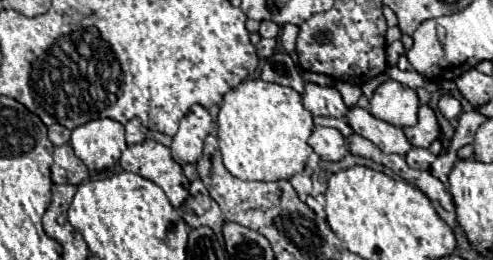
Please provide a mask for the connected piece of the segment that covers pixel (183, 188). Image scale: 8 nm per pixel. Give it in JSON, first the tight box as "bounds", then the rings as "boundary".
{"bounds":[119,139,189,209],"boundary":[[[153,139],[129,145],[119,163],[125,171],[157,183],[175,209],[179,209],[189,195],[189,179],[185,177],[181,165],[171,157],[171,151],[165,145]]]}

